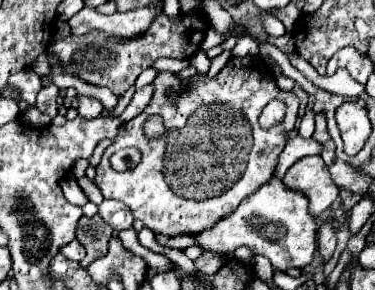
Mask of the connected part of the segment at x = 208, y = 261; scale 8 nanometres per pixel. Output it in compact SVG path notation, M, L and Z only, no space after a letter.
M204 252L204 256L200 256L196 260L196 268L206 272L206 274L214 274L220 266L222 266L222 260L224 260L224 254L218 254L218 252Z

